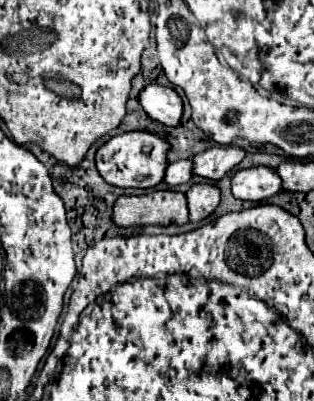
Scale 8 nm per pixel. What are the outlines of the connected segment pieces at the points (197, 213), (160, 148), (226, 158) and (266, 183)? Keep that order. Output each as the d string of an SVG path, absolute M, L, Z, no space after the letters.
M201 182L189 188L189 220L201 222L219 206L219 188Z
M125 132L109 138L95 154L95 164L105 182L119 188L153 188L163 182L169 144L149 132Z
M213 146L205 152L199 152L191 158L193 162L193 174L209 180L221 180L229 170L233 170L241 160L245 152L235 146Z
M255 166L235 172L231 178L231 192L237 200L261 202L281 192L281 180L275 170L267 166Z

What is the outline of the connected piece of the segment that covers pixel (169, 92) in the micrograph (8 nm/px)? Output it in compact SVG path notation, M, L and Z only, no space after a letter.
M147 84L139 92L139 104L147 112L149 118L165 124L165 126L177 126L181 120L181 98L173 88L159 86L159 84Z

